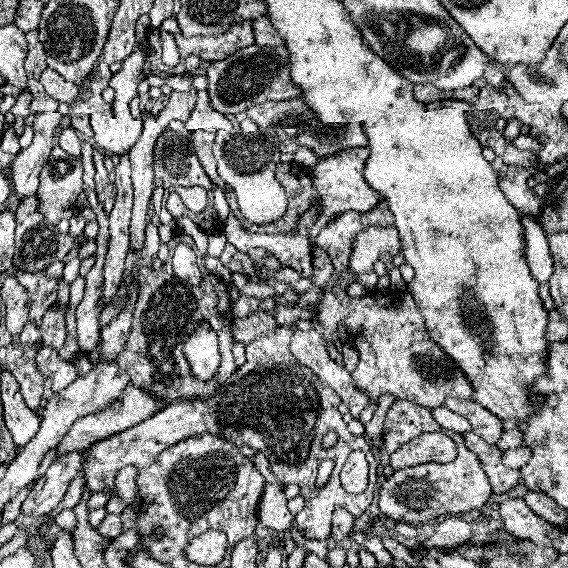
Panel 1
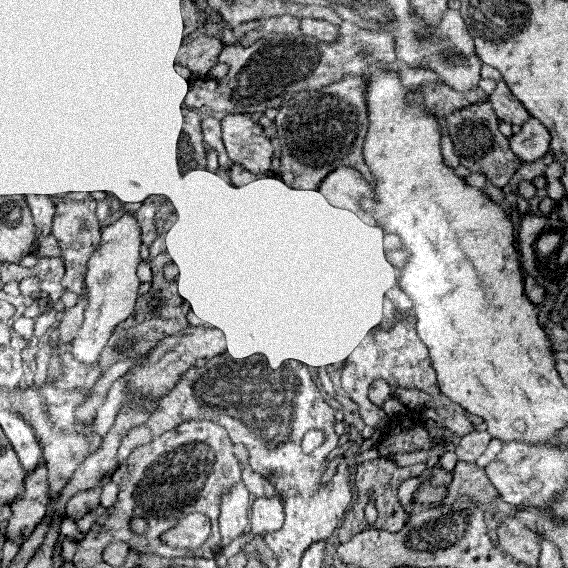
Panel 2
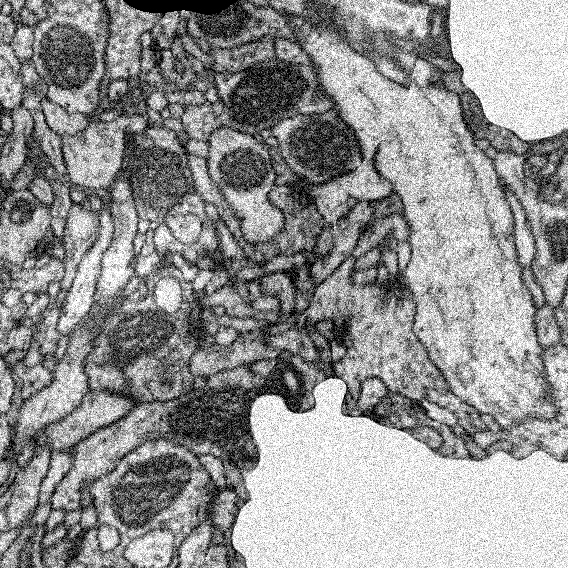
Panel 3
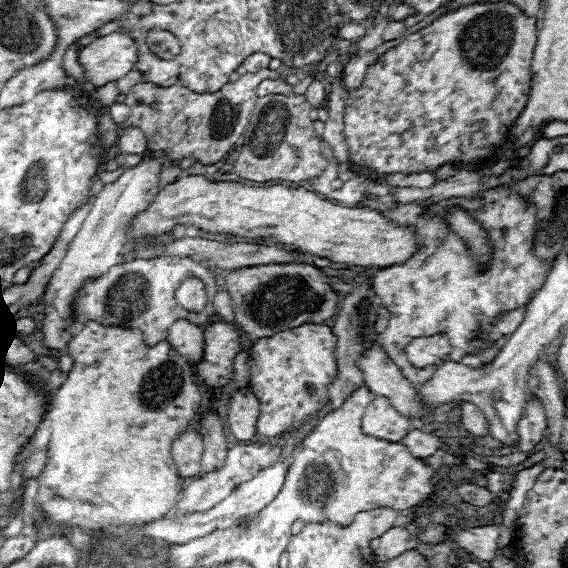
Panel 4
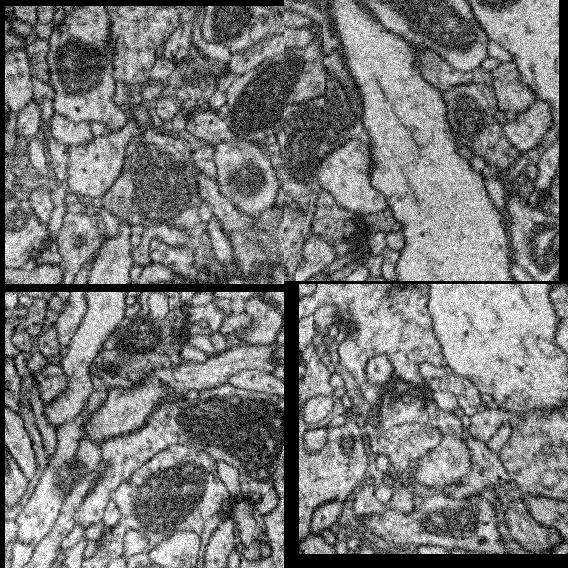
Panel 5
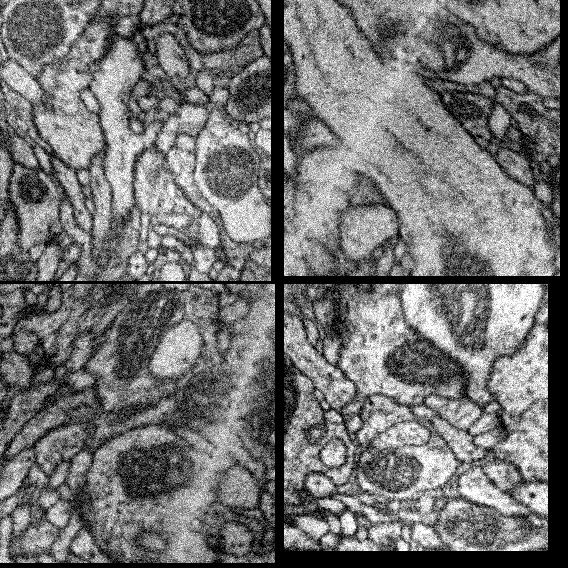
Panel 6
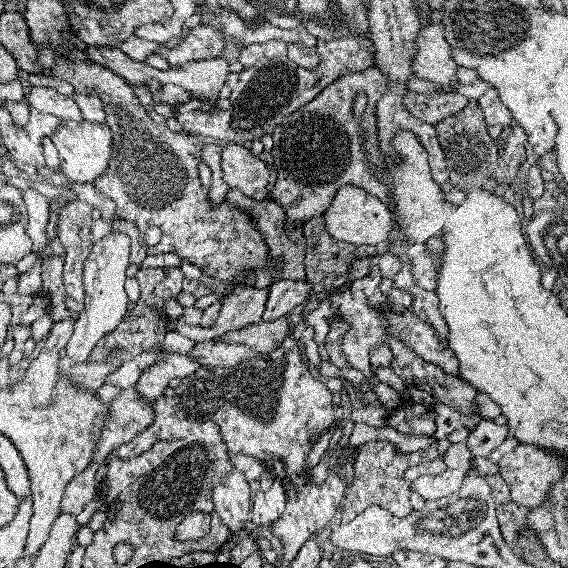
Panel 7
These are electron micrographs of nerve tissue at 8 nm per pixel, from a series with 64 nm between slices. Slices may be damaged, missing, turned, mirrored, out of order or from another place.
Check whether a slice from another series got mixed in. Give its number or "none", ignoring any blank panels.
4

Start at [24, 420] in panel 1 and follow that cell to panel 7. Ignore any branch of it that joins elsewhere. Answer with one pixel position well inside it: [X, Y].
[17, 479]

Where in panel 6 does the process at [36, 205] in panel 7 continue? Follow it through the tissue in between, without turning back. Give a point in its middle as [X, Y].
[23, 152]

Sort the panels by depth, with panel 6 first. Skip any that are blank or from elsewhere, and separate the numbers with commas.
6, 1, 3, 5, 2, 7

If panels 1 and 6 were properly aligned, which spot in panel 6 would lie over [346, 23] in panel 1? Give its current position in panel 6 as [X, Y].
[346, 31]

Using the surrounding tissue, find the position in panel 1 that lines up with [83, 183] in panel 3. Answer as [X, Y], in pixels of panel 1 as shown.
[108, 150]

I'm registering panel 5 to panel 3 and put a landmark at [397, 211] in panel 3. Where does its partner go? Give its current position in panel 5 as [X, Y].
[386, 222]

